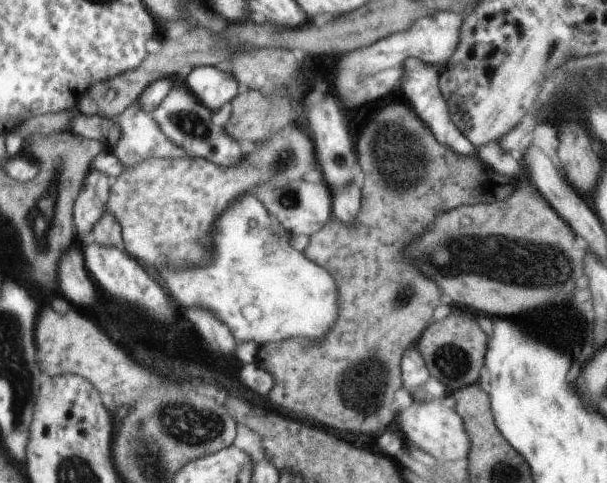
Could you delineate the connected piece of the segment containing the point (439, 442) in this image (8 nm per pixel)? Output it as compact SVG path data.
M430 399L428 402L411 402L407 409L403 409L394 422L397 429L403 433L405 439L417 447L420 447L431 455L435 460L445 457L449 449L453 451L452 459L464 459L468 457L469 439L461 427L461 419L455 415L455 411L437 411L437 400Z

